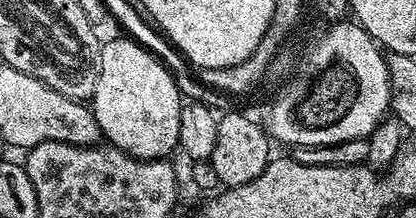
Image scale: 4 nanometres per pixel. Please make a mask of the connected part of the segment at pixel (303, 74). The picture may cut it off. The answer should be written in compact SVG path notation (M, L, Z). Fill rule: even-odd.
M334 22L310 48L302 60L294 80L274 100L270 108L268 132L282 144L298 144L299 149L319 148L349 140L365 140L387 119L390 107L390 71L383 49L357 22Z

